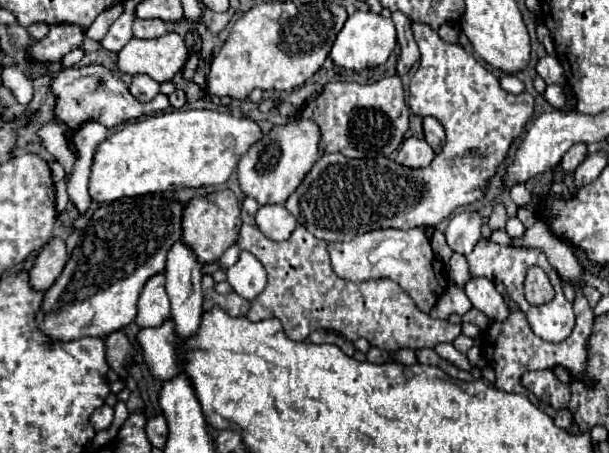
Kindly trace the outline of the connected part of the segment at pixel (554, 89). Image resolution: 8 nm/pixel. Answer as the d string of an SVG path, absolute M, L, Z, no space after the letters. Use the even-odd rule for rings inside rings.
M550 84L550 86L546 88L546 92L544 92L544 98L546 98L546 102L552 104L554 108L562 108L564 102L566 102L564 90L562 90L560 84Z

